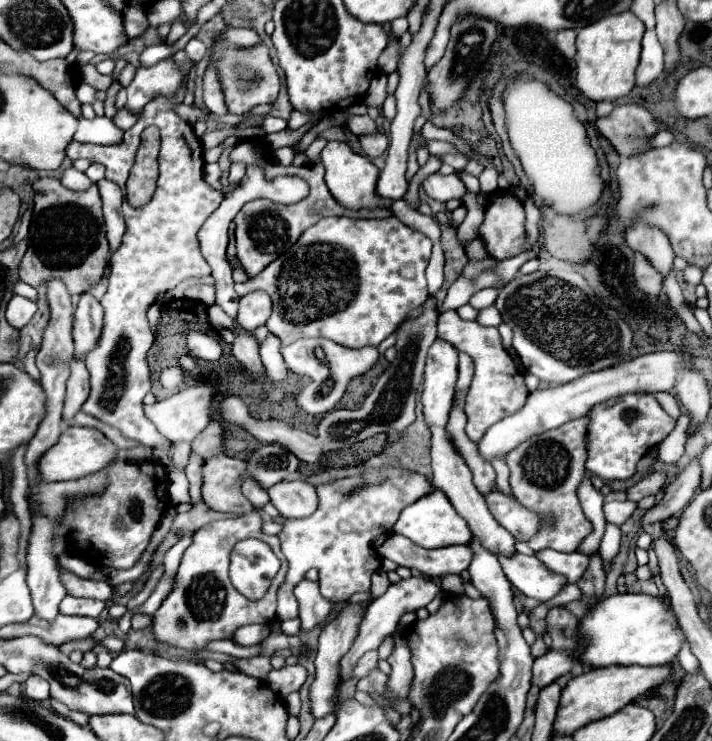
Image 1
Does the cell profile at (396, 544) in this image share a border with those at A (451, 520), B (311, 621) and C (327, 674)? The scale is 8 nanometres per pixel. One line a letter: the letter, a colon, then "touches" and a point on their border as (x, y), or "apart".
A: touches (407, 537)
B: apart
C: apart

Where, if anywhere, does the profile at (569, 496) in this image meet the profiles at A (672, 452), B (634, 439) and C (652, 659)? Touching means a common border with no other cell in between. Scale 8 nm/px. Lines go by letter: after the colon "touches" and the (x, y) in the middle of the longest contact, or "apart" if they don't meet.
A: apart
B: touches (586, 446)
C: apart

